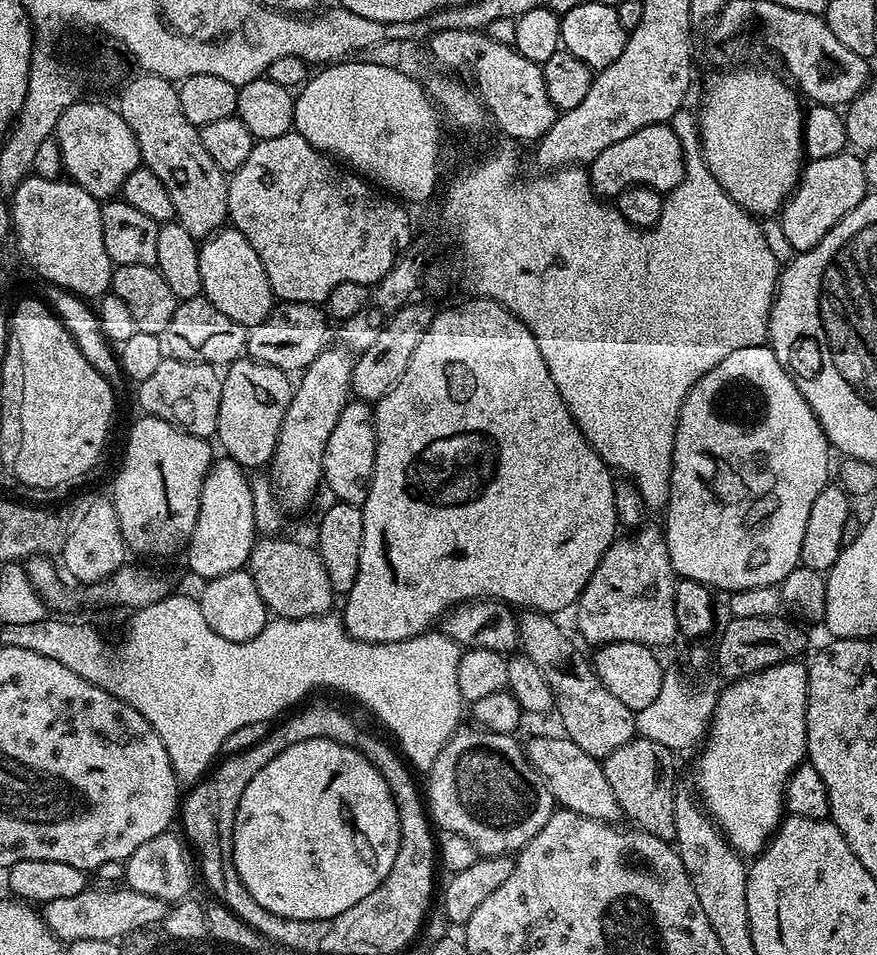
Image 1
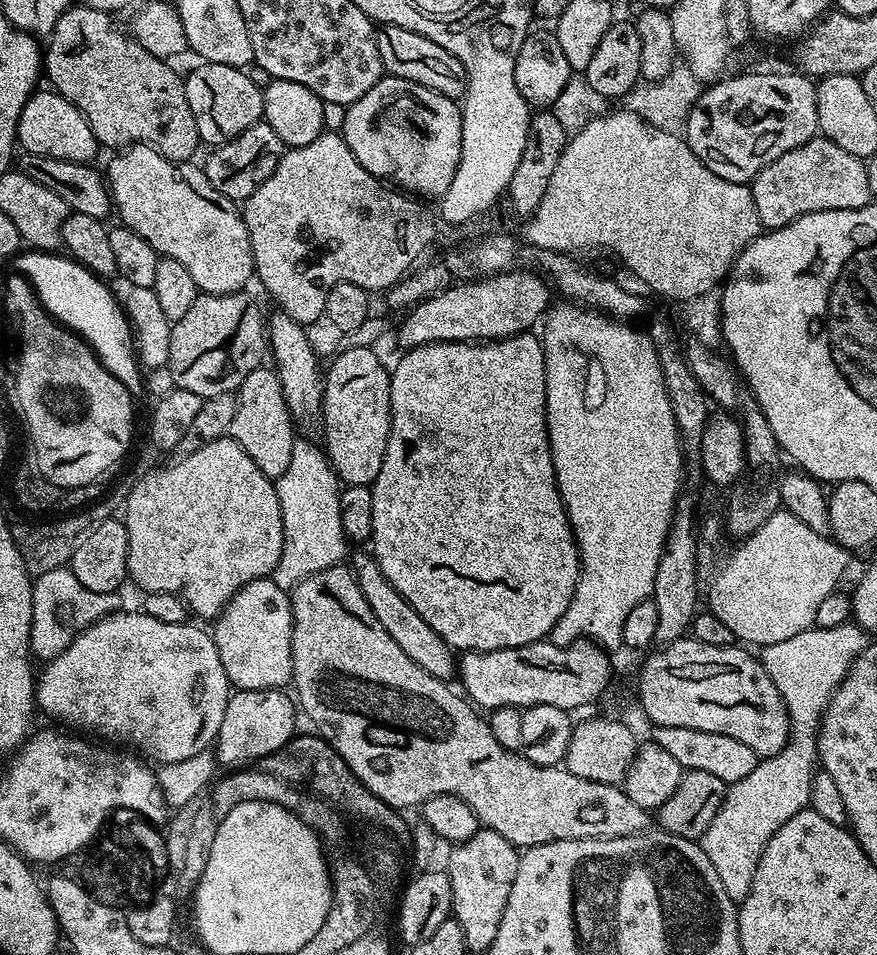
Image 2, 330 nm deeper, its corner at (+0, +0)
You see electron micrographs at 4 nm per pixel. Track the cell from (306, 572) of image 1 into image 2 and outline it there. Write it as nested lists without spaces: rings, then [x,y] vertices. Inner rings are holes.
[[[337,566],[322,570],[313,576],[307,577],[290,592],[292,602],[292,682],[295,699],[298,708],[312,719],[312,724],[317,733],[323,736],[331,744],[333,750],[342,757],[350,766],[350,770],[357,776],[368,789],[376,795],[379,800],[386,802],[390,807],[397,810],[423,806],[427,800],[435,796],[457,796],[462,798],[474,810],[474,814],[480,819],[481,825],[506,838],[517,849],[523,850],[533,848],[539,844],[549,844],[559,840],[597,840],[598,838],[622,838],[623,836],[636,836],[640,832],[647,832],[650,828],[650,812],[627,797],[623,787],[614,784],[603,784],[602,782],[587,781],[586,778],[567,771],[564,766],[551,768],[550,766],[538,766],[530,762],[519,751],[503,748],[494,738],[487,719],[459,691],[448,688],[445,681],[439,680],[426,670],[418,666],[417,662],[409,657],[390,638],[382,623],[374,616],[370,603],[366,602],[366,595],[362,594],[359,582],[355,575],[344,566]]]

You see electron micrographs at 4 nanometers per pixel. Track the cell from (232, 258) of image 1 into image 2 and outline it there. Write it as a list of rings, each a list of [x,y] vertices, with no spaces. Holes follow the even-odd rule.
[[[133,144],[123,150],[117,151],[116,156],[108,164],[108,172],[106,171],[106,179],[108,182],[108,190],[112,193],[112,203],[114,205],[115,215],[120,215],[119,223],[125,228],[132,228],[142,238],[146,238],[146,242],[150,242],[150,246],[154,246],[154,250],[160,256],[169,256],[178,262],[182,262],[182,266],[186,266],[186,270],[190,270],[190,278],[194,278],[197,289],[201,293],[209,296],[225,296],[231,292],[238,292],[247,289],[249,286],[248,279],[251,281],[254,276],[254,265],[252,263],[252,247],[250,246],[250,234],[248,227],[244,221],[241,209],[238,207],[237,201],[226,198],[222,194],[218,194],[218,190],[214,190],[214,186],[210,186],[210,182],[206,178],[203,167],[197,166],[192,162],[177,162],[175,160],[167,160],[166,157],[155,148],[148,144]]]

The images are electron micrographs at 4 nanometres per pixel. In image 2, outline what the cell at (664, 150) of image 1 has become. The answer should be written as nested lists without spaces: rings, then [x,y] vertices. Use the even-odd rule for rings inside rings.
[[[509,270],[507,272],[500,272],[496,276],[487,276],[484,280],[470,280],[467,282],[457,282],[451,288],[443,288],[437,296],[431,296],[430,299],[424,300],[420,304],[414,305],[407,313],[408,316],[401,324],[398,324],[398,332],[400,328],[400,344],[401,349],[407,350],[410,348],[417,348],[423,344],[455,344],[457,342],[499,342],[507,340],[509,336],[518,336],[522,332],[535,329],[541,323],[542,317],[547,313],[550,307],[550,299],[548,300],[548,292],[550,293],[549,285],[546,283],[543,276],[537,274],[532,270]]]

